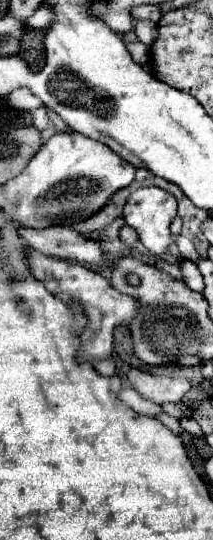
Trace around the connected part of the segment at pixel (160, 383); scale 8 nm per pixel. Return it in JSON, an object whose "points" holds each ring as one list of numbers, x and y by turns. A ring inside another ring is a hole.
{"points":[[129,369,127,377,135,385,135,391,155,403,177,403,189,391,189,381,183,377,157,377,139,369]]}

